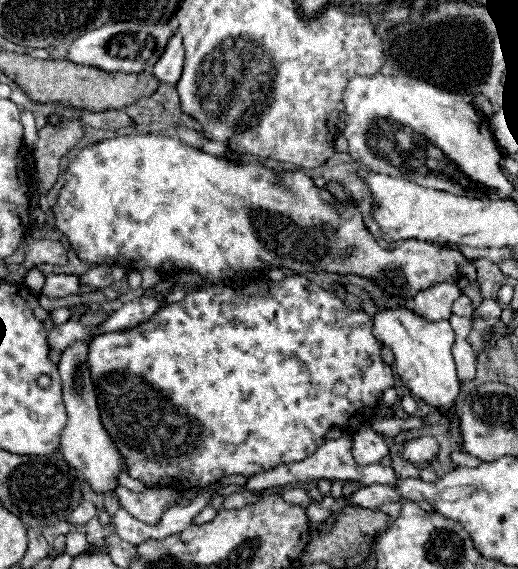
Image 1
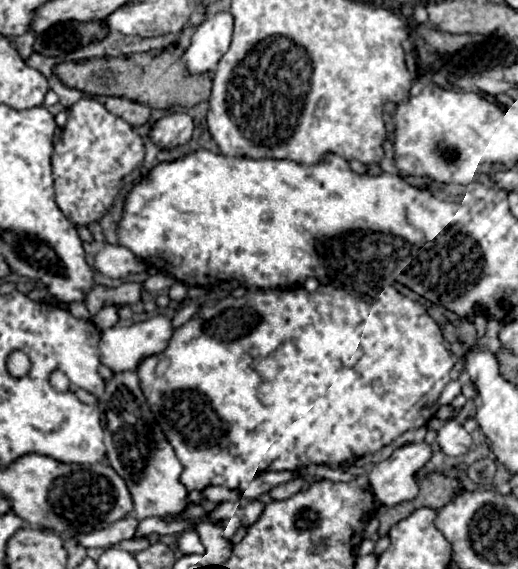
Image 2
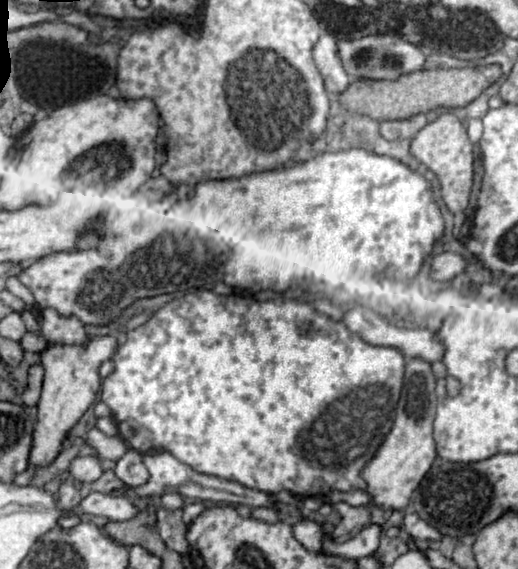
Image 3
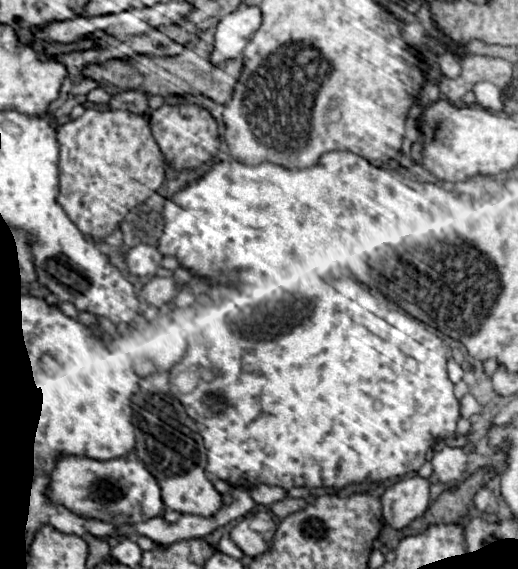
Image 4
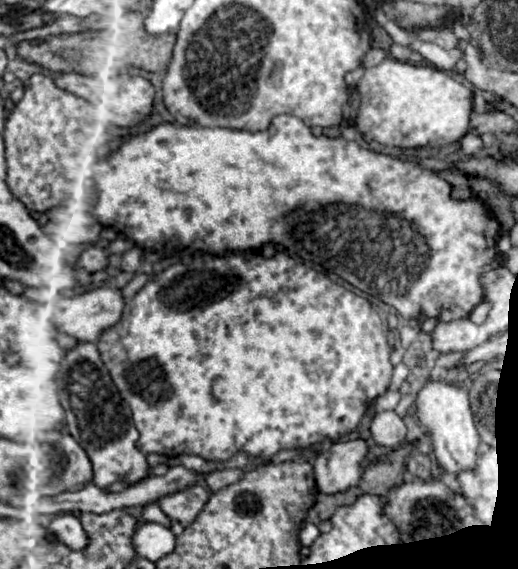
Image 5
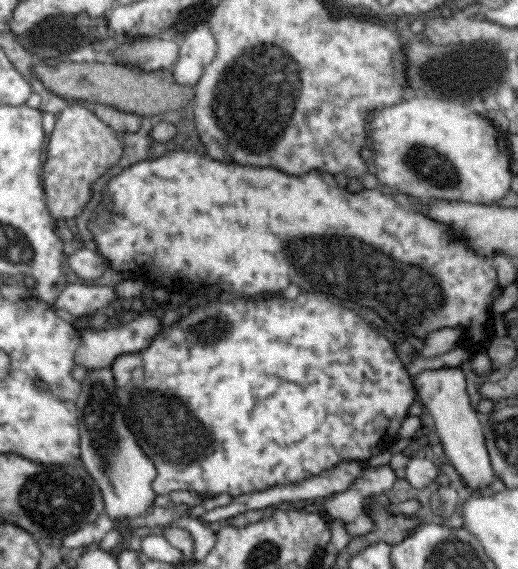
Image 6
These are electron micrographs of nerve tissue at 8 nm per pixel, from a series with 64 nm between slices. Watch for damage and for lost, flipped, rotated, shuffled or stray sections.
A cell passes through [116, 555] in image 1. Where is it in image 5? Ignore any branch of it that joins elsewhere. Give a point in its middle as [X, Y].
[152, 542]

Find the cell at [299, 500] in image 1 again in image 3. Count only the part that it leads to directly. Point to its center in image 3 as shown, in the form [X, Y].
[189, 511]

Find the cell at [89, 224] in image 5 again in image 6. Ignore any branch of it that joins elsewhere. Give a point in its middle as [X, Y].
[89, 264]

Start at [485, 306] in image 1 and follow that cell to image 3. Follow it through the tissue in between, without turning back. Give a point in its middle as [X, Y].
[11, 327]

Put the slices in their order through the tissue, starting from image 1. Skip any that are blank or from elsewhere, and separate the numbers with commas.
1, 3, 6, 2, 5, 4

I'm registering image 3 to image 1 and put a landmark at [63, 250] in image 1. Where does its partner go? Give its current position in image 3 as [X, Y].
[443, 263]

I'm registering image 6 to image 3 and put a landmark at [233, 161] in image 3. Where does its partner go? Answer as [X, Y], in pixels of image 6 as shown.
[290, 159]

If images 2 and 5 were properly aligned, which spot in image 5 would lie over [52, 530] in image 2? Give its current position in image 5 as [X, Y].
[6, 509]

